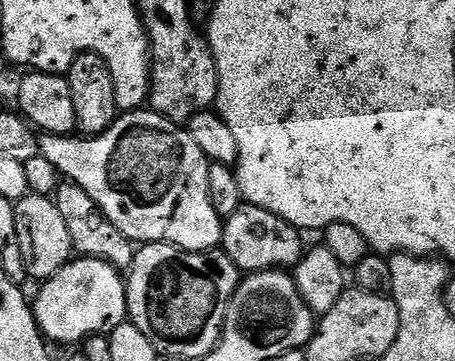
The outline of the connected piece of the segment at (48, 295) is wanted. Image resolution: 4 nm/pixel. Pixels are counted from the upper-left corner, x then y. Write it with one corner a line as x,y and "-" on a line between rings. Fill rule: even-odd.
72,258
40,287
39,296
33,299
35,320
44,339
52,344
82,344
91,335
107,335
128,318
124,276
100,259

